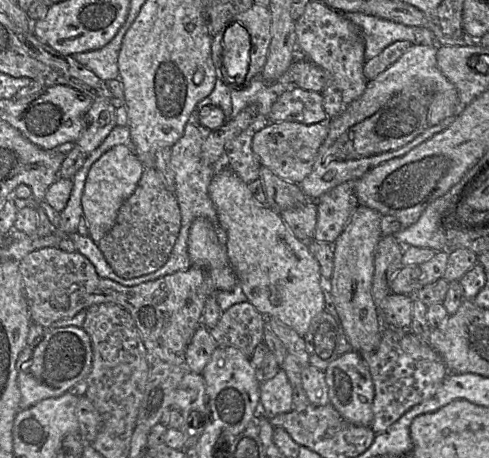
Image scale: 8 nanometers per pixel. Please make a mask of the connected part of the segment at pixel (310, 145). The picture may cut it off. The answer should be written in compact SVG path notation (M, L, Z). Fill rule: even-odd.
M270 122L257 132L252 150L261 165L283 180L300 184L312 171L318 150L328 134L326 123L304 125L298 122Z

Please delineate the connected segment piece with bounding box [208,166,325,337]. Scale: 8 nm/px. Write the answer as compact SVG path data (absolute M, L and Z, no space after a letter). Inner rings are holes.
M221 166L211 180L208 194L217 213L218 225L227 233L226 250L229 264L235 271L242 291L263 316L274 317L304 337L311 321L325 310L325 297L321 287L318 261L309 250L307 242L299 240L280 216L271 208L261 207L238 175L227 166Z

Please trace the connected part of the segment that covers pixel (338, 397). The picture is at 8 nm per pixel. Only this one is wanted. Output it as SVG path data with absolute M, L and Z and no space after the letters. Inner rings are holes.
M352 349L333 360L325 371L329 400L334 408L348 421L371 427L373 421L372 403L375 389L369 368L361 355Z

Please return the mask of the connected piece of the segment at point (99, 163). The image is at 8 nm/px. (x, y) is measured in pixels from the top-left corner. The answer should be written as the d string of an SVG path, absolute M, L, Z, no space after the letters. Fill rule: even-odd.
M117 145L105 152L90 168L81 198L83 217L87 221L89 237L98 243L113 227L123 202L134 192L144 170L133 151Z

